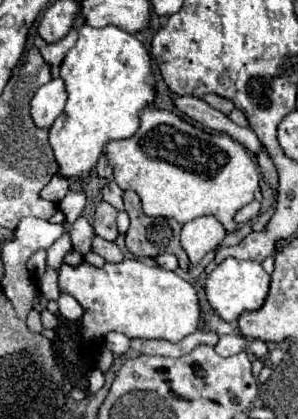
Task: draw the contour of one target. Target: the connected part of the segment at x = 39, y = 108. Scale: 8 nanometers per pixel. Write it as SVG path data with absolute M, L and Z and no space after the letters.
M54 78L40 86L30 102L30 116L38 128L50 128L52 122L62 114L66 104L66 90L62 78Z

